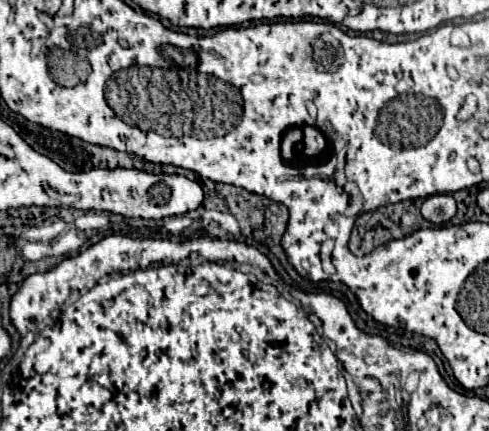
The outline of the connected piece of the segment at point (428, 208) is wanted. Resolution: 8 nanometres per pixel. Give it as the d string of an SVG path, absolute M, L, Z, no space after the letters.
M451 195L427 197L421 207L421 215L423 215L423 219L427 219L435 225L443 225L455 215L455 201Z

